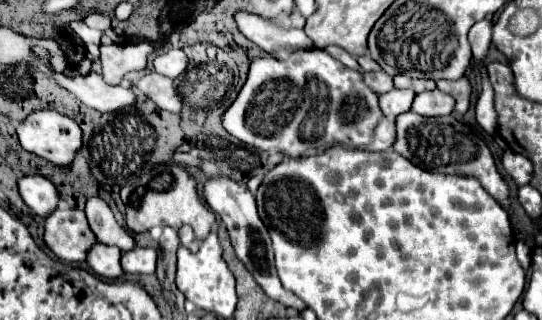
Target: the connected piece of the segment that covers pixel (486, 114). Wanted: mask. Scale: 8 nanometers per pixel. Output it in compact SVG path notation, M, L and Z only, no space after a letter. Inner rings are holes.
M480 68L482 72L482 94L478 98L478 104L476 104L476 120L478 124L488 132L488 134L494 134L496 132L496 112L494 112L494 106L492 106L492 86L486 78L486 68Z

